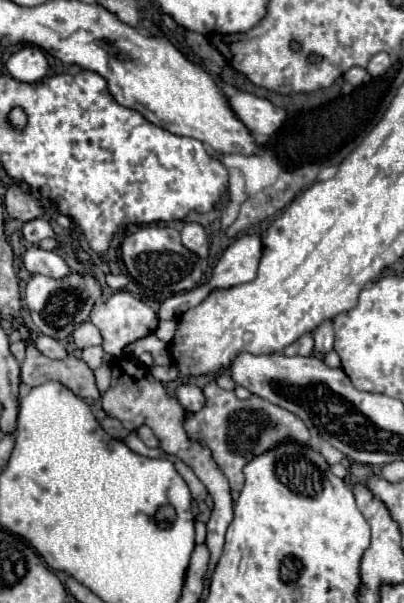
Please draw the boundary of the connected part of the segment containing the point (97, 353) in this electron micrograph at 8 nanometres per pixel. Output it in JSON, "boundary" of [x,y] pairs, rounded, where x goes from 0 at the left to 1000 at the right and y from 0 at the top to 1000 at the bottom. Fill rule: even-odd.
{"boundary":[[[215,575],[205,579],[205,589],[200,595],[220,605],[220,612],[240,612],[250,602],[255,602],[255,592],[260,592],[260,582],[250,575]]]}

